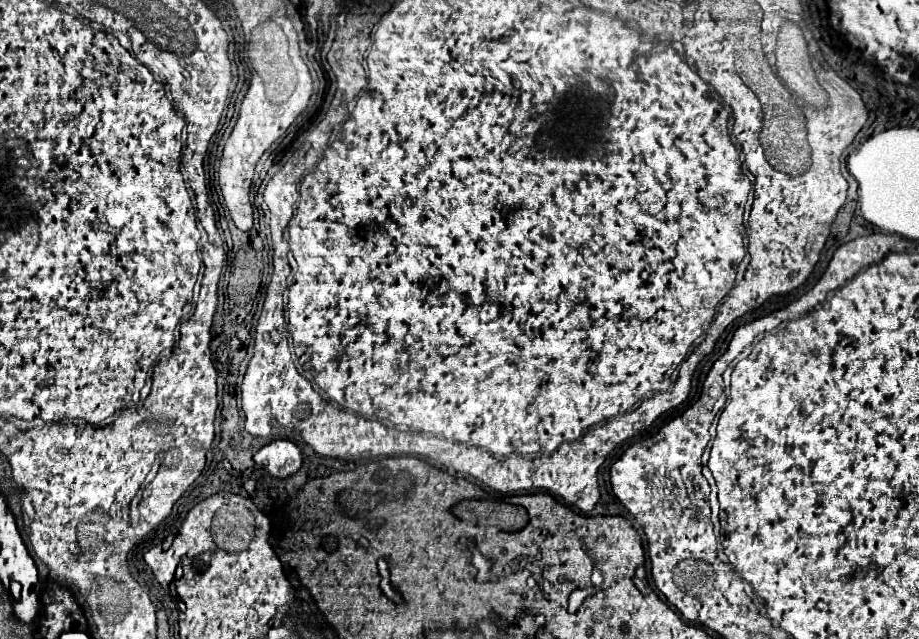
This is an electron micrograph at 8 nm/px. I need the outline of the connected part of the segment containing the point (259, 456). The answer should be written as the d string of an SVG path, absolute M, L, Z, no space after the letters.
M275 439L257 451L253 455L253 461L259 467L263 467L269 475L285 479L301 467L303 457L301 457L301 449L295 443L291 443L287 439Z

